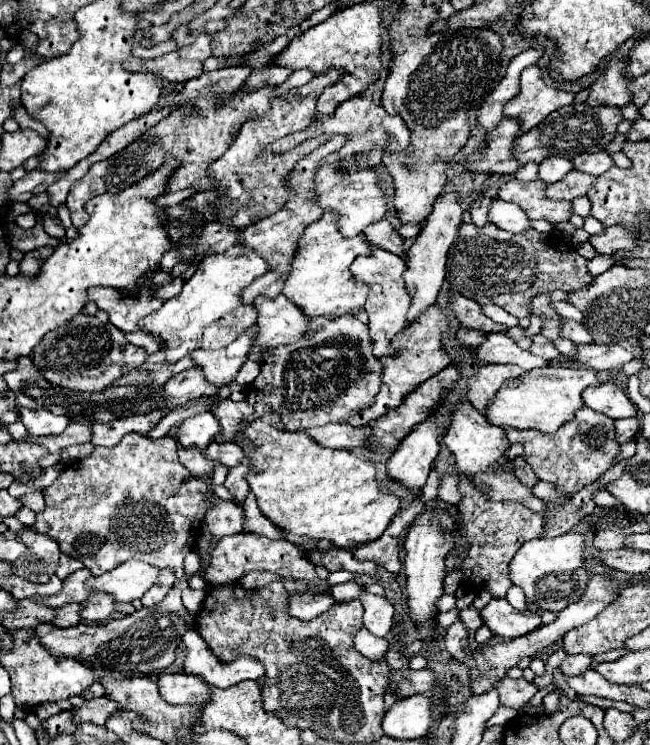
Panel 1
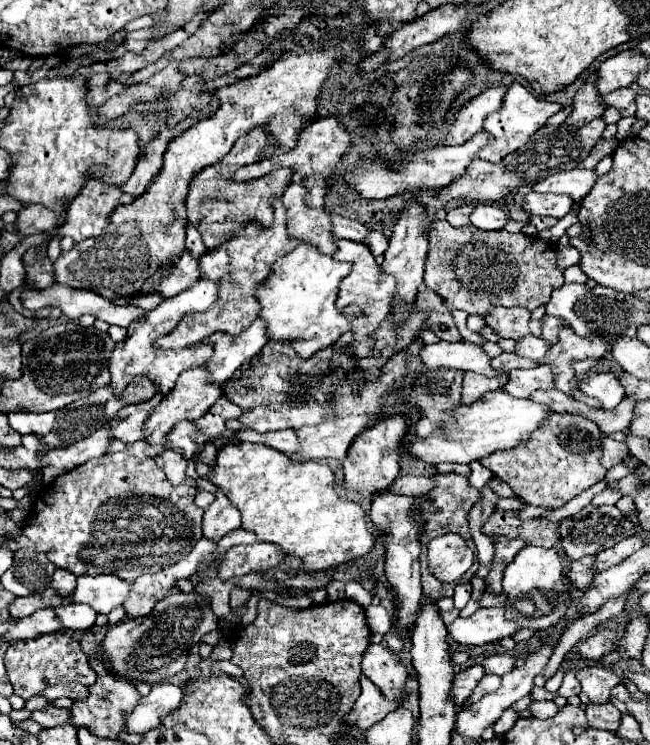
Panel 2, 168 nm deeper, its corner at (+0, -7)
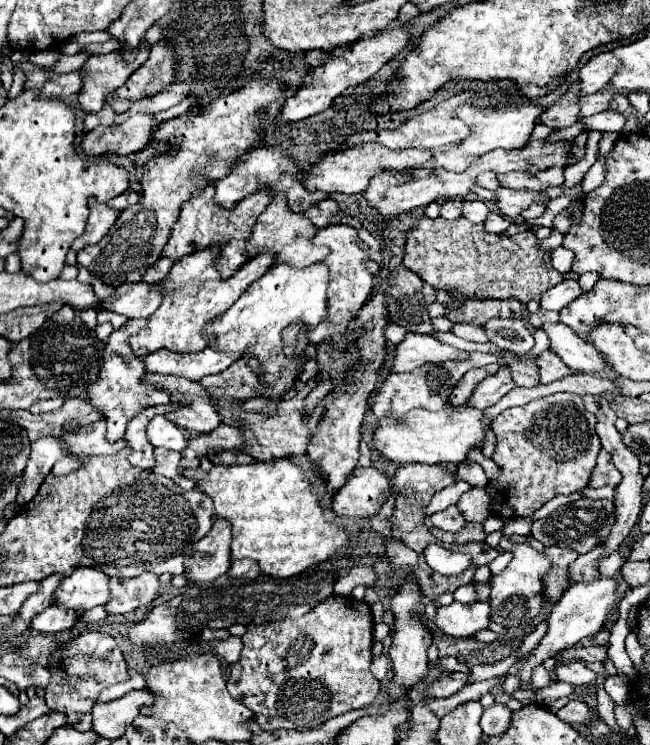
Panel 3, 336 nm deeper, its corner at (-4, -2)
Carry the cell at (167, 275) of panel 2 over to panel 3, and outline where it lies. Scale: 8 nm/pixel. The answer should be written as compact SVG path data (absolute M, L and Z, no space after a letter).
M127 282L115 288L113 300L111 298L103 300L103 308L123 314L127 318L145 318L159 308L163 294L165 294L165 288L161 282L155 282L155 284Z

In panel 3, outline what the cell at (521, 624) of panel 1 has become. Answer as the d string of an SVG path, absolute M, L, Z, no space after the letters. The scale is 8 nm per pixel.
M453 602L437 610L435 624L453 638L473 638L491 624L491 606L487 602Z

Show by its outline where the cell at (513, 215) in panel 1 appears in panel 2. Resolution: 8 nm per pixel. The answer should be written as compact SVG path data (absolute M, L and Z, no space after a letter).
M475 205L475 211L469 217L471 225L475 225L477 229L483 231L495 231L495 229L503 229L507 223L507 213L497 207L497 205Z

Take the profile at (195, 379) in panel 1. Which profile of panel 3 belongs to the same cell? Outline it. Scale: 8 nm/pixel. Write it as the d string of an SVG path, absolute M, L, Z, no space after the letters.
M99 420L91 424L87 430L79 430L79 434L65 434L61 436L69 446L75 456L87 454L87 456L107 456L107 454L117 454L125 446L125 438L117 442L109 442L105 438L107 432L107 422Z

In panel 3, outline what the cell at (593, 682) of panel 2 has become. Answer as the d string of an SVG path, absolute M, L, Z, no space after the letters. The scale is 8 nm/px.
M583 662L559 664L555 668L555 672L561 682L569 682L575 686L597 686L597 674L593 670L589 670Z

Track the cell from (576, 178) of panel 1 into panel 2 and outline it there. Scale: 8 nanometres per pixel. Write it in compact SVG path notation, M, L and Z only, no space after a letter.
M527 193L523 199L523 207L531 215L549 215L555 219L565 217L571 211L571 197L569 195L555 195L555 193Z

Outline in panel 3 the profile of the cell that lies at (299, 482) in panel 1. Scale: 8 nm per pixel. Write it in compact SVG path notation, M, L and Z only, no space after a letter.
M289 458L277 462L255 460L247 466L215 464L207 474L201 468L195 472L183 470L183 474L195 478L203 492L211 496L215 516L227 518L233 524L233 560L257 560L267 576L289 578L301 574L351 544L351 534L327 520L319 506L317 490L305 476L305 470Z

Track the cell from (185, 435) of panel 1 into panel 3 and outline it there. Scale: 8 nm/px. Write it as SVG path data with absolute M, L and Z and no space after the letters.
M157 416L147 426L149 442L157 448L171 448L171 450L183 450L187 446L187 438L181 428L177 428L173 422L169 422L165 416Z

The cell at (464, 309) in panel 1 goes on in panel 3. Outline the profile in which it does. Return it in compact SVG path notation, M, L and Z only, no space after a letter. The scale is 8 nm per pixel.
M397 268L391 274L395 274L395 290L391 290L391 306L387 306L387 310L391 310L391 322L405 326L409 332L437 334L427 312L427 302L423 300L423 280L407 268Z

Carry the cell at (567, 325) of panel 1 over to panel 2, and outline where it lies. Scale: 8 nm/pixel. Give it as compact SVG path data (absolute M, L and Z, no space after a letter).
M545 315L541 319L541 323L543 323L543 339L547 339L549 343L557 343L557 333L559 333L561 321L551 317L551 315Z

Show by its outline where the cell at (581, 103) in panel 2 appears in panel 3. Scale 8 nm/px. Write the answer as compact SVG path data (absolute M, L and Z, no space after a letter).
M575 82L565 96L561 96L553 106L547 108L547 114L539 116L539 122L555 130L573 126L579 120L579 104L577 104L579 90L581 90L581 82Z

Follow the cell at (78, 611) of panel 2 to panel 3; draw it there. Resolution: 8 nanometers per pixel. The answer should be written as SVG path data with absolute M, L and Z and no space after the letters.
M49 606L41 614L37 614L31 622L31 628L39 634L59 634L63 630L69 630L79 620L75 610L65 610L61 606Z

